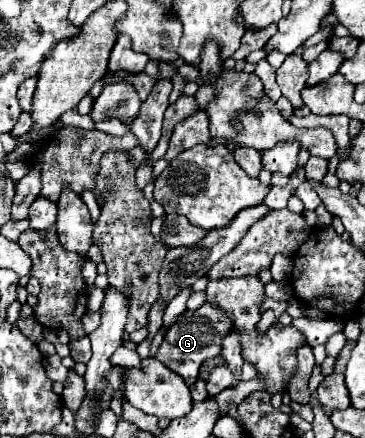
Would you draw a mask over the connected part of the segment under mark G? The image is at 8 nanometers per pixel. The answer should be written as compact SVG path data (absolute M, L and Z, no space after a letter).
M207 301L199 309L185 311L183 315L177 317L177 321L167 329L165 339L163 339L155 359L159 359L171 371L179 373L187 385L193 385L199 377L201 363L205 359L213 359L221 353L221 341L225 335L229 335L231 329L233 329L233 323L231 323L229 315L225 315L225 311L221 311L221 307Z

